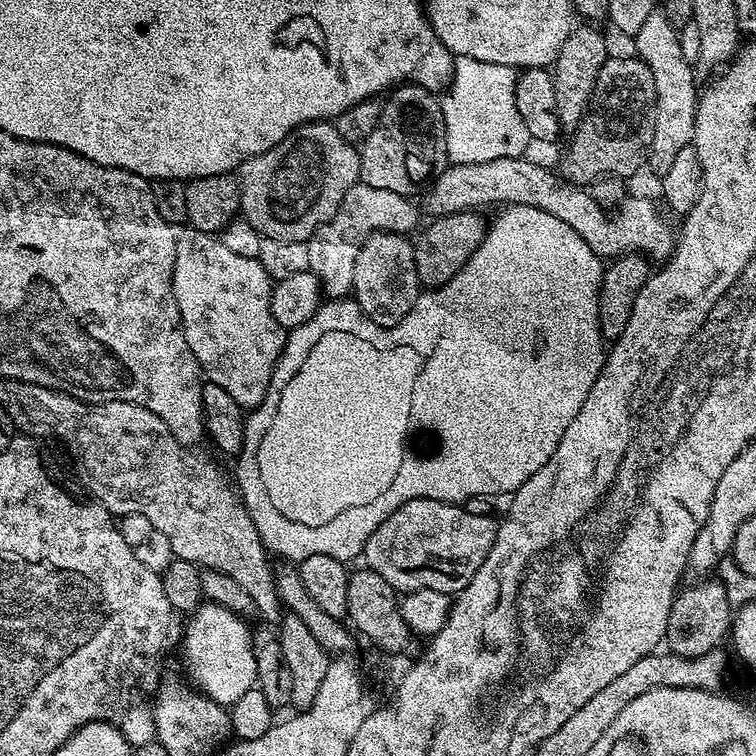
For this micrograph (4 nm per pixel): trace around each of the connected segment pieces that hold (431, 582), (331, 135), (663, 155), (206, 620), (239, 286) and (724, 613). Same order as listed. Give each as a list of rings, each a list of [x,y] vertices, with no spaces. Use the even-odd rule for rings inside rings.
[[[411,500],[373,530],[364,543],[362,560],[374,574],[386,578],[397,593],[438,590],[459,594],[474,578],[478,566],[486,562],[497,527],[495,515],[468,514],[461,505],[437,500]]]
[[[316,120],[313,124],[298,126],[290,135],[282,138],[282,142],[278,142],[278,146],[274,146],[257,156],[251,156],[246,163],[240,165],[238,179],[240,181],[239,215],[243,216],[246,222],[250,222],[250,226],[254,226],[254,230],[258,230],[261,237],[278,238],[278,242],[307,242],[322,225],[330,222],[330,218],[334,218],[338,206],[342,204],[342,198],[346,198],[348,191],[358,183],[360,179],[360,153],[338,134],[335,123]]]
[[[657,10],[650,14],[650,18],[646,18],[642,30],[638,30],[634,38],[635,55],[639,56],[642,62],[646,62],[646,66],[650,66],[650,74],[654,74],[656,117],[647,167],[653,168],[656,176],[660,178],[664,177],[666,170],[670,170],[676,155],[691,145],[698,99],[698,81],[694,68],[690,63],[689,53],[688,56],[684,53],[680,36],[676,32],[679,32],[677,25],[668,21],[663,10]]]
[[[211,602],[201,603],[187,620],[188,629],[184,632],[184,660],[188,663],[189,676],[187,679],[215,704],[230,706],[238,702],[238,698],[242,698],[242,694],[246,694],[246,690],[250,690],[256,683],[256,648],[252,644],[252,632],[248,629],[249,621],[220,604]]]
[[[191,226],[185,227],[183,231],[176,241],[172,285],[186,342],[199,362],[207,383],[222,386],[222,390],[226,390],[226,394],[230,394],[230,398],[234,398],[234,402],[238,402],[242,409],[258,408],[266,398],[270,378],[286,339],[286,329],[274,322],[274,314],[270,314],[270,294],[274,281],[268,277],[266,270],[262,270],[259,260],[233,254],[227,246],[222,246],[213,233],[200,232]]]
[[[700,578],[688,589],[677,591],[666,622],[666,648],[669,653],[696,659],[725,643],[732,627],[734,609],[726,598],[726,590],[716,578]],[[724,640],[724,643],[722,643]],[[668,644],[668,646],[667,646]]]

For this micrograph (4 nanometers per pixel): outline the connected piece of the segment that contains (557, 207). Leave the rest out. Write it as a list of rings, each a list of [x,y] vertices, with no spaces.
[[[496,156],[493,160],[477,164],[445,167],[423,193],[424,208],[429,212],[427,215],[435,218],[455,212],[484,210],[487,204],[534,206],[538,210],[546,210],[546,214],[554,214],[554,218],[562,218],[562,222],[577,232],[582,242],[586,242],[598,257],[615,258],[625,256],[627,252],[638,252],[646,254],[649,261],[663,262],[672,255],[678,236],[668,225],[667,218],[656,209],[654,201],[644,196],[629,195],[609,210],[592,197],[591,191],[569,184],[555,171],[552,173],[540,164],[524,159],[520,156]]]

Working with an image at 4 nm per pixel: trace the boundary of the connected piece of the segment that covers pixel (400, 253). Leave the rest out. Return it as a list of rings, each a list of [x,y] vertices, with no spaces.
[[[376,232],[373,236],[368,236],[358,250],[351,295],[366,318],[383,328],[393,328],[395,324],[402,322],[402,318],[410,314],[410,306],[414,306],[416,297],[422,291],[418,270],[414,270],[412,245],[413,241],[399,232]]]

